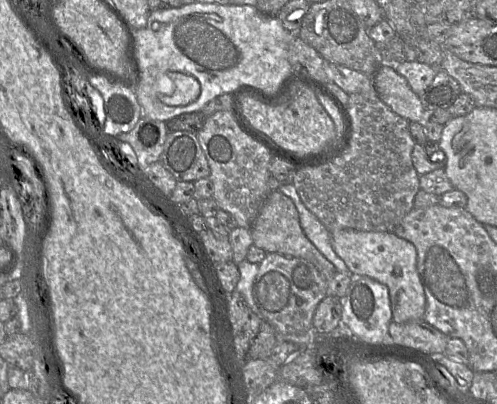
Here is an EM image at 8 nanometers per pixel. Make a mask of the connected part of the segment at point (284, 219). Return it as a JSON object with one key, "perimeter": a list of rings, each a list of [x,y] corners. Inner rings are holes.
{"perimeter":[[[279,190],[270,191],[264,200],[251,228],[253,244],[266,253],[278,253],[286,257],[303,258],[311,262],[327,284],[327,296],[334,296],[335,266],[312,244],[303,232],[299,214],[291,198]]]}

